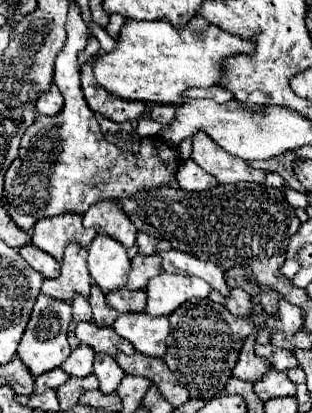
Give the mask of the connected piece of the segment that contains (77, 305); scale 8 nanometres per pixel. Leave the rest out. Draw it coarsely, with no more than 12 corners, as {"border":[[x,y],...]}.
{"border":[[75,295],[73,325],[91,321],[91,305],[85,297]]}

